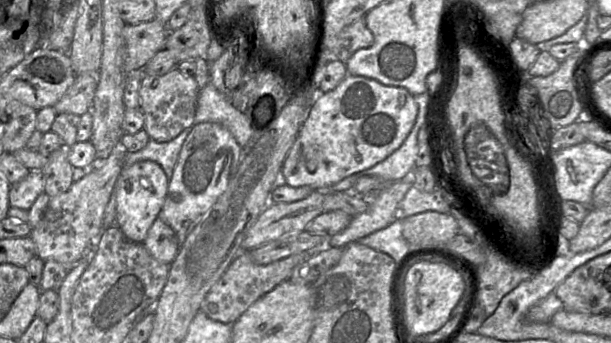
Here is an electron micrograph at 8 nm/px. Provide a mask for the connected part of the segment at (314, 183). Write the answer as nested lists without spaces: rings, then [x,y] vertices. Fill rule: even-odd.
[[[348,74],[335,89],[319,93],[315,98],[284,160],[281,180],[291,187],[309,186],[313,190],[328,190],[344,178],[375,166],[397,150],[411,132],[417,114],[415,97],[405,88],[386,86],[374,79]],[[309,158],[317,161],[314,171],[307,167]]]

